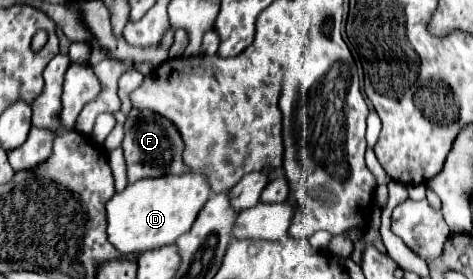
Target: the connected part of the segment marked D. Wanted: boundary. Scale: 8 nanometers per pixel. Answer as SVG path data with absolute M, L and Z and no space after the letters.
M188 171L182 175L164 175L164 177L148 177L140 179L134 185L128 185L122 193L116 193L106 203L106 215L108 215L108 241L120 251L120 253L142 253L148 249L156 249L160 245L174 243L182 233L186 233L192 227L192 221L196 221L198 211L202 209L204 201L210 197L210 185L208 177L202 171Z

